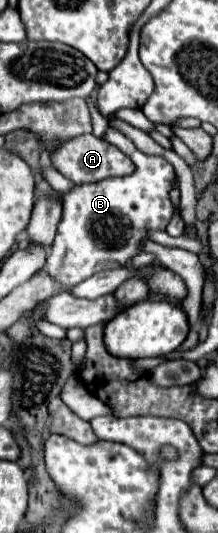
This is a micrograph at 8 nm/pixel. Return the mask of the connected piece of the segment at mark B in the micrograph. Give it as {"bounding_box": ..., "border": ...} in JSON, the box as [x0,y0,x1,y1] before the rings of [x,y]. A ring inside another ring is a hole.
{"bounding_box":[47,125,175,292],"border":[[[109,125],[103,140],[119,146],[137,166],[135,174],[125,178],[109,178],[97,184],[79,184],[65,194],[63,218],[57,228],[55,242],[47,254],[47,274],[69,292],[95,272],[121,268],[129,258],[139,254],[139,242],[147,238],[147,230],[165,230],[173,206],[169,188],[175,176],[173,166],[161,156],[147,156],[135,148],[124,134]]]}

